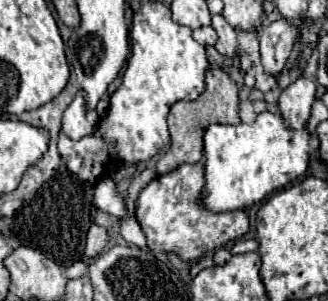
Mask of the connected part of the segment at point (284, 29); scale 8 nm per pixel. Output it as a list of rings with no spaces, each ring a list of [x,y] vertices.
[[[310,17],[302,19],[302,25],[294,25],[288,19],[278,19],[266,27],[262,27],[258,39],[260,39],[260,53],[262,53],[262,65],[264,71],[270,75],[278,75],[296,43],[296,37],[302,33],[302,29],[308,29],[312,25]]]

